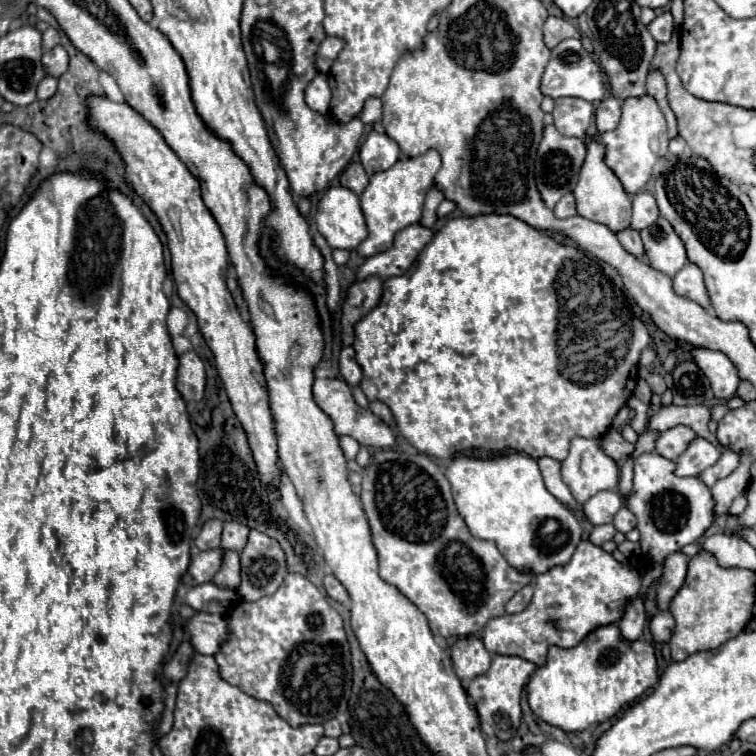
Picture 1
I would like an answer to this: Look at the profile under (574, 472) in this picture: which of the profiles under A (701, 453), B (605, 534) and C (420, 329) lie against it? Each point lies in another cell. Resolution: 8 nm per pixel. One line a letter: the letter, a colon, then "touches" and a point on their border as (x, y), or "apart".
A: apart
B: apart
C: touches (573, 438)

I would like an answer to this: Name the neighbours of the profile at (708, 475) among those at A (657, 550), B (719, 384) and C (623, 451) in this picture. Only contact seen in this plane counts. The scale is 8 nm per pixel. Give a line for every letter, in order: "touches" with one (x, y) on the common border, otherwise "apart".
A: touches (703, 482)
B: apart
C: apart

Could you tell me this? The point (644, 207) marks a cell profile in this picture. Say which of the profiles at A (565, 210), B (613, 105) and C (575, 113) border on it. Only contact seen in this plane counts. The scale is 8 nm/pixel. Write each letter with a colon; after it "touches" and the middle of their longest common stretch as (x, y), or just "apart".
A: apart
B: apart
C: apart

